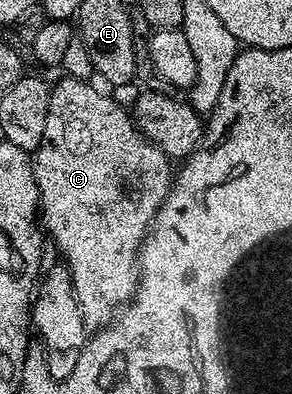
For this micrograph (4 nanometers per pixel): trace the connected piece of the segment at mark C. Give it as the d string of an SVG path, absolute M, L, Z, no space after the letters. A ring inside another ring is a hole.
M59 77L59 82L53 83L50 99L48 100L48 124L44 124L44 136L38 149L33 151L32 165L34 179L38 185L38 204L40 207L40 226L43 231L54 241L56 249L62 253L61 261L70 269L70 279L74 285L74 295L78 297L78 306L82 309L82 318L87 327L101 328L110 325L119 308L125 307L134 297L134 293L140 289L140 274L138 268L138 249L150 229L150 223L154 220L154 214L162 207L163 200L168 196L172 185L172 162L165 152L156 148L138 131L134 124L131 111L126 110L118 102L113 102L106 94L101 94L96 87L90 86L89 81L80 78Z

